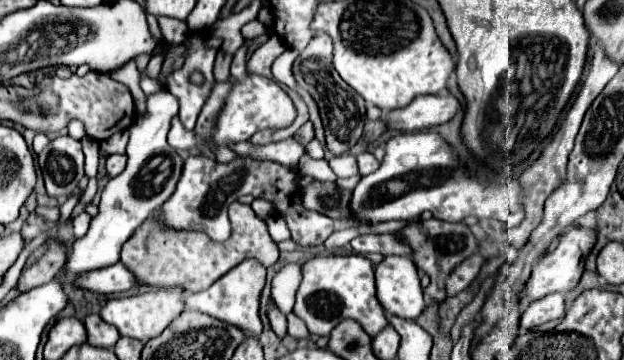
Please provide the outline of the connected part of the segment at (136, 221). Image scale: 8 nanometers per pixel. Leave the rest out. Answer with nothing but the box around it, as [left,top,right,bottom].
[68,89,184,275]

